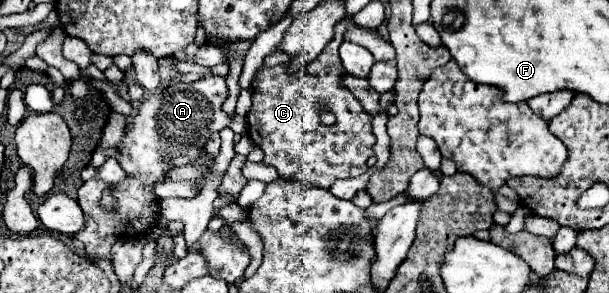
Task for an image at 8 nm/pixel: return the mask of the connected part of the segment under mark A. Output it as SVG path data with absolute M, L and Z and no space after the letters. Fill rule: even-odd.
M206 76L192 84L178 82L174 86L168 86L160 94L150 94L140 104L130 132L126 132L126 136L118 144L120 166L132 176L132 180L116 184L114 196L118 198L118 214L104 212L100 208L100 196L108 186L106 182L92 178L92 180L84 182L78 190L78 204L84 212L88 212L98 222L100 236L116 234L116 232L122 232L124 236L140 236L142 232L150 230L158 220L156 218L158 216L158 198L154 196L154 190L152 190L154 182L162 182L164 174L174 166L192 164L200 156L200 152L212 132L232 126L232 130L236 134L246 134L245 117L235 115L231 119L222 110L222 104L226 98L228 98L226 78L224 76Z

